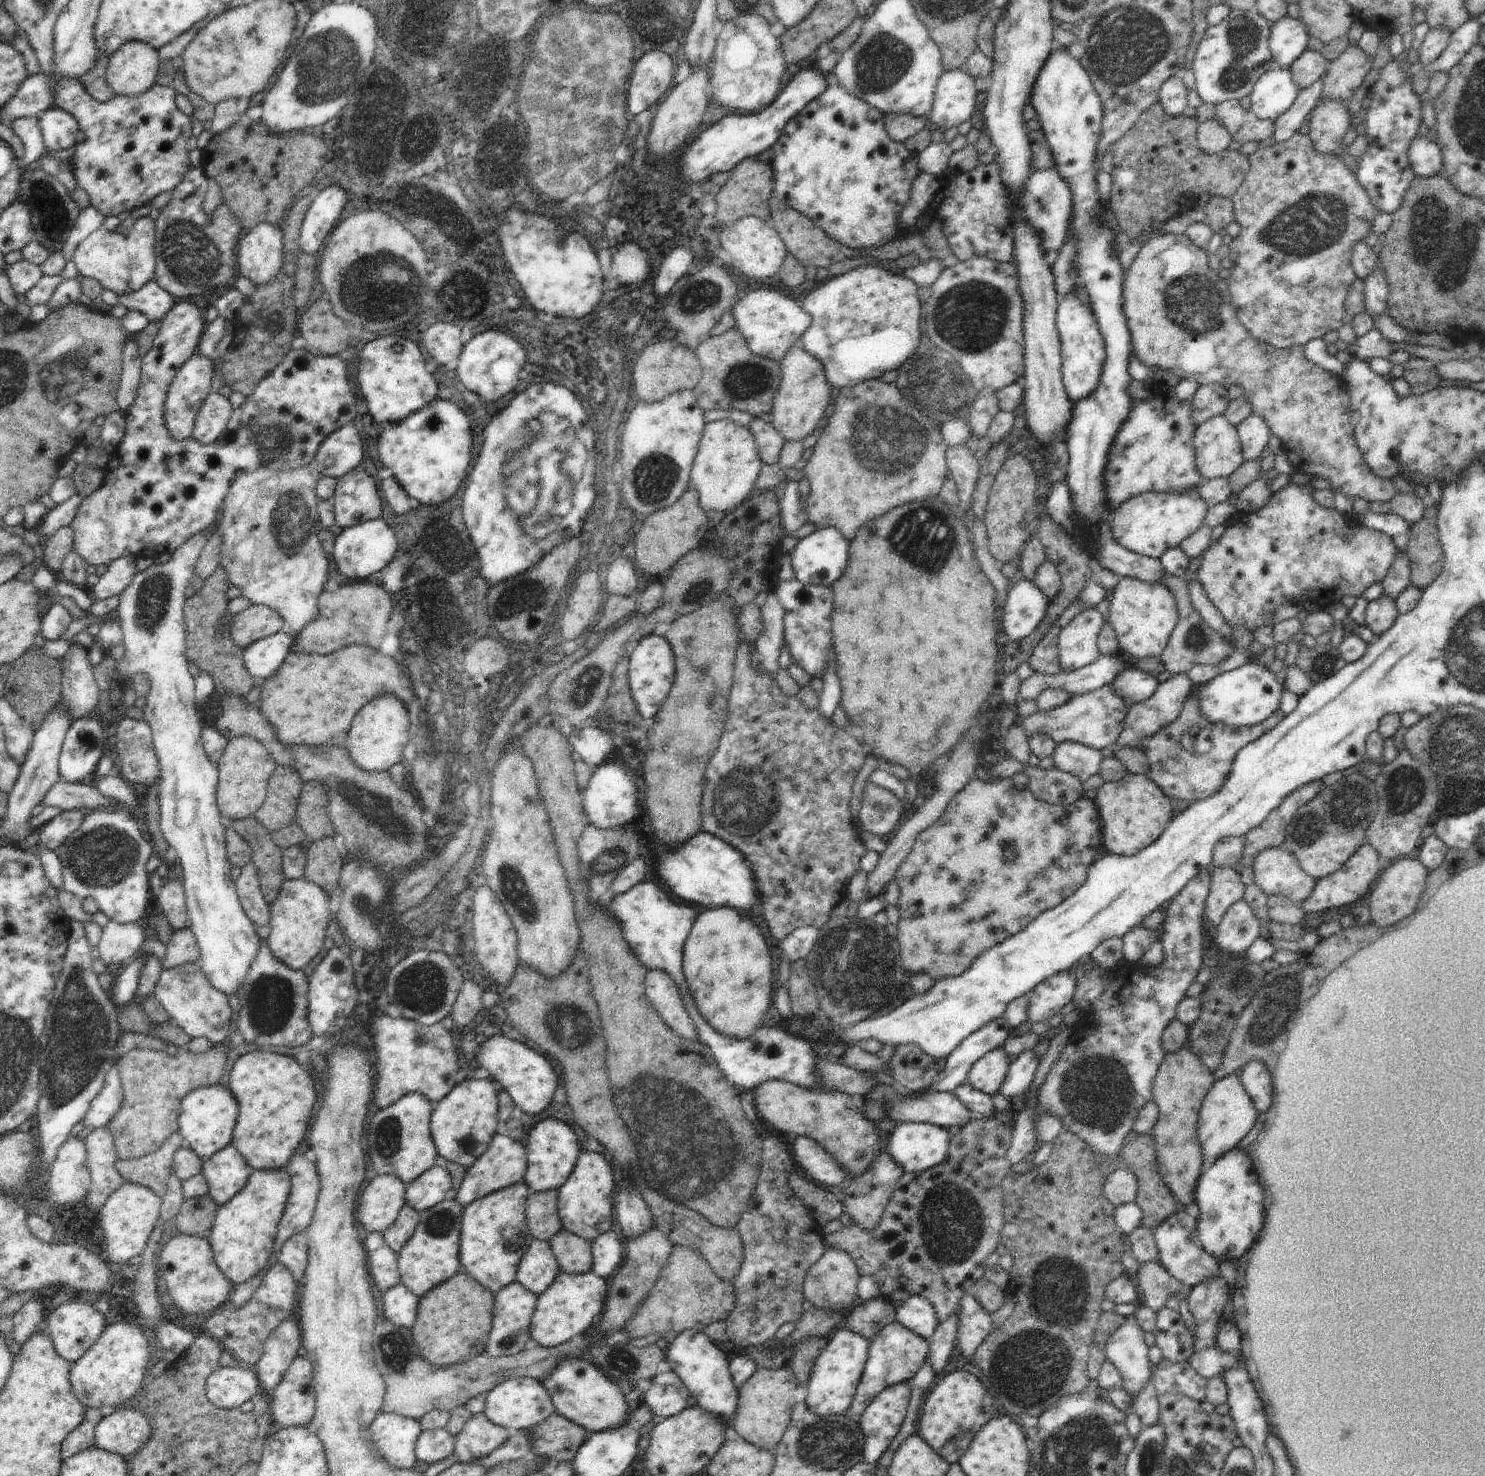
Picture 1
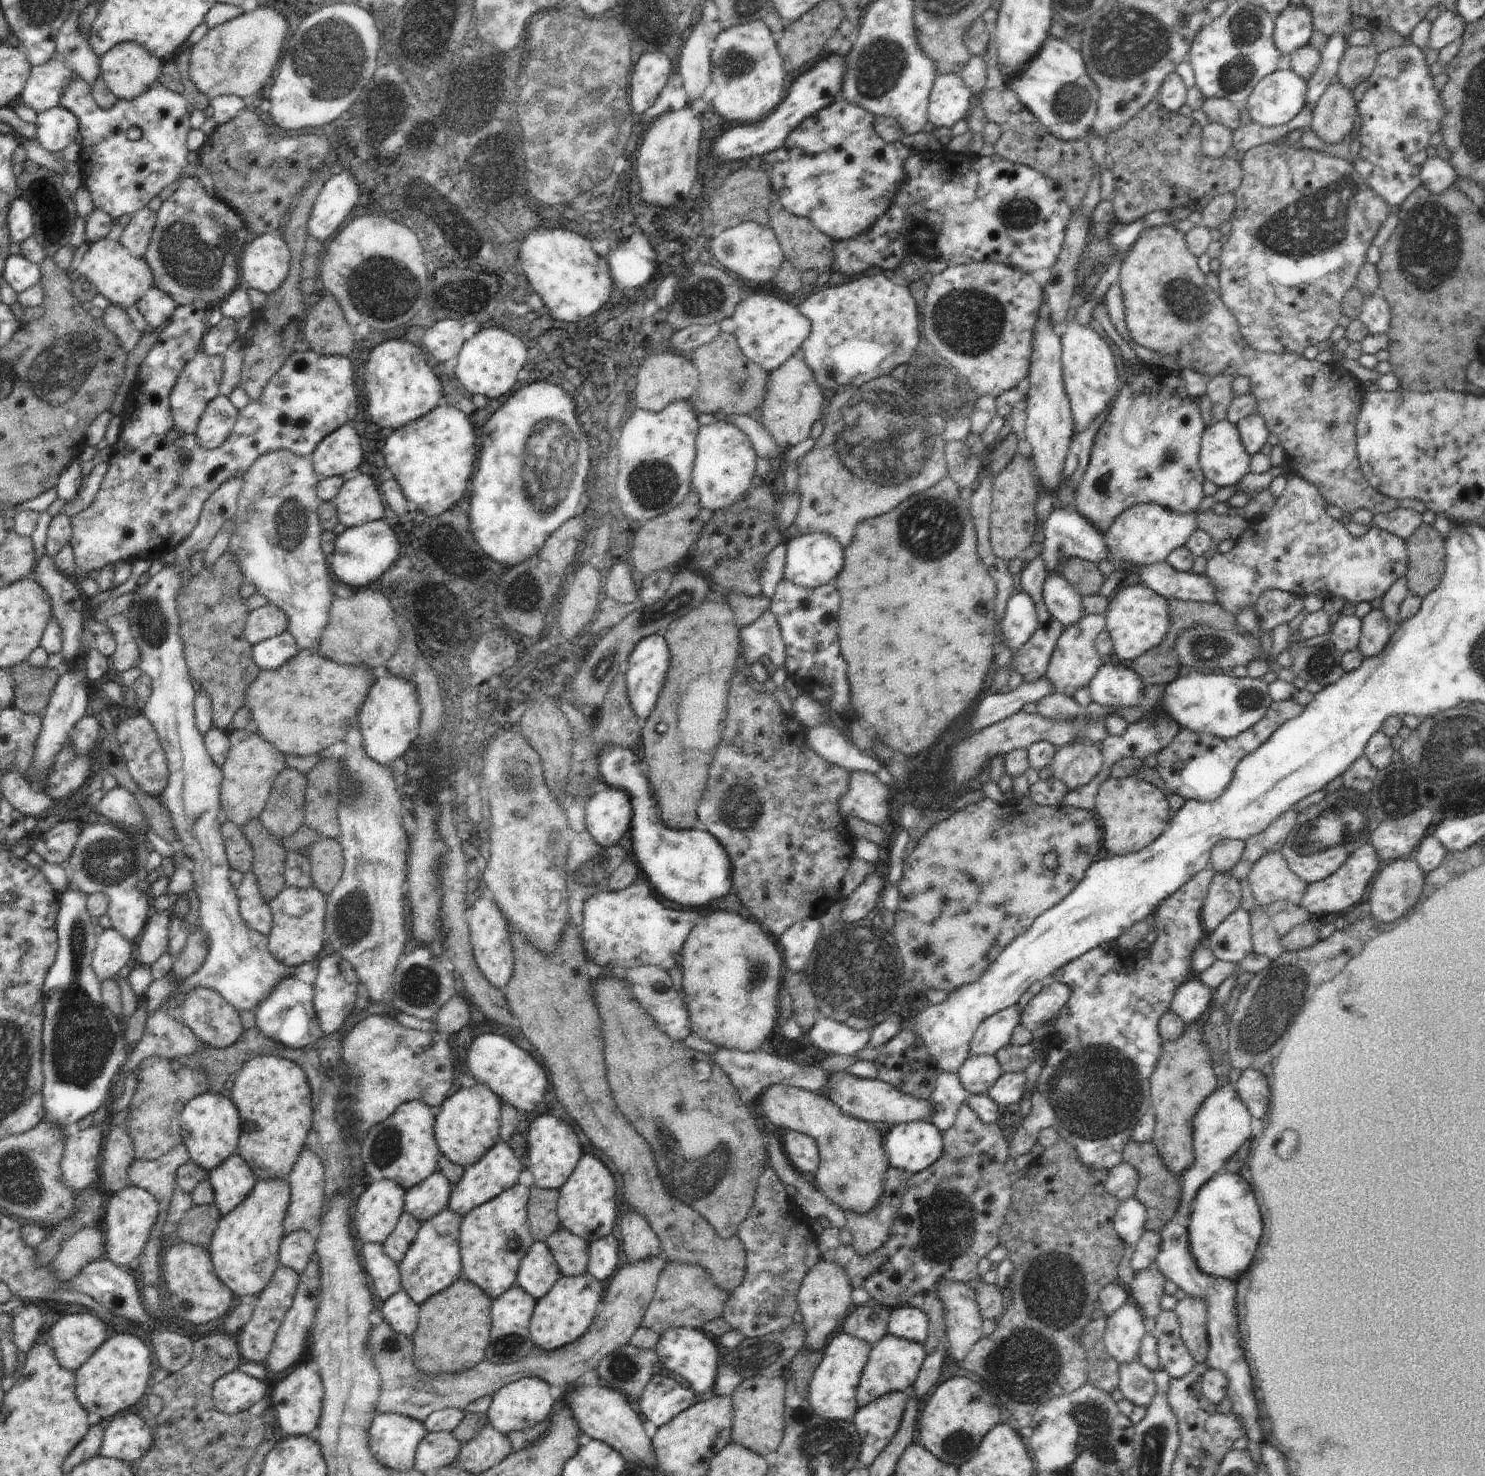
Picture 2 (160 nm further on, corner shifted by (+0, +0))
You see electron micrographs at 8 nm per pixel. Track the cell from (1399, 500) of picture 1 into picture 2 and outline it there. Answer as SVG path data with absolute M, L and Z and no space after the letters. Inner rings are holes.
M1398 507L1388 514L1374 516L1371 526L1387 530L1406 541L1422 523L1422 514L1413 509Z

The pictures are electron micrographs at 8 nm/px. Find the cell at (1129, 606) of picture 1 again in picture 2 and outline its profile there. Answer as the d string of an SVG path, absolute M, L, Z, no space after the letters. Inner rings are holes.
M1130 580L1118 589L1105 615L1105 629L1113 640L1113 660L1136 660L1152 647L1157 647L1170 630L1167 598L1150 587Z

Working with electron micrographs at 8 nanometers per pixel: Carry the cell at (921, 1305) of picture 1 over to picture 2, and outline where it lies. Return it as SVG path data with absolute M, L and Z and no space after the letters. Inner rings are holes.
M902 1305L893 1309L889 1316L888 1333L924 1344L927 1339L929 1320L919 1308Z

